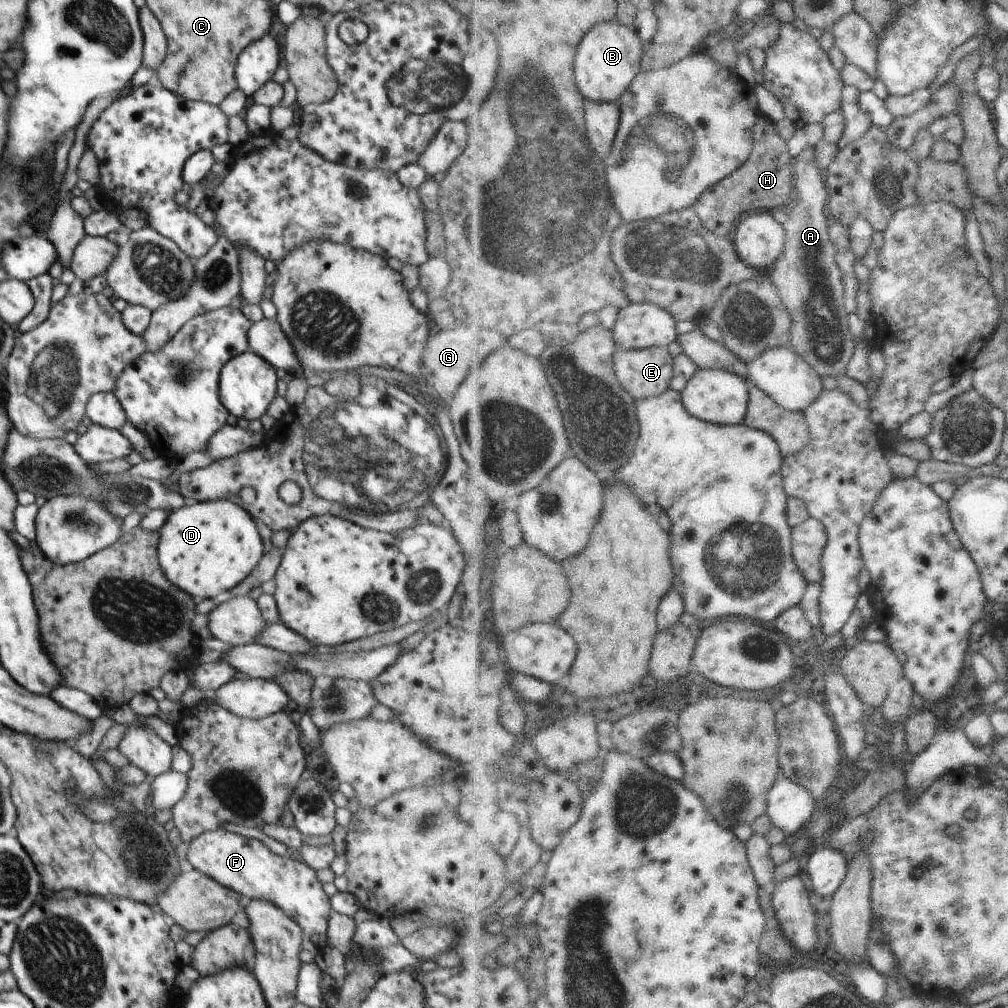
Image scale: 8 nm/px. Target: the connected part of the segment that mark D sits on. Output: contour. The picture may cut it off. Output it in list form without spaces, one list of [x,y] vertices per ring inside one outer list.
[[[227,500],[192,502],[170,512],[159,530],[158,560],[163,573],[195,600],[218,600],[242,582],[264,554],[251,514]]]

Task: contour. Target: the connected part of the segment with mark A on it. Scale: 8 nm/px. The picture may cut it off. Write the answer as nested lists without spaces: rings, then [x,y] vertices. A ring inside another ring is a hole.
[[[809,146],[804,152],[796,159],[796,193],[797,197],[794,199],[794,204],[791,206],[789,212],[788,222],[785,224],[787,228],[787,245],[785,253],[780,257],[780,260],[776,262],[776,265],[768,271],[772,280],[776,283],[776,286],[780,289],[782,298],[786,303],[786,306],[791,310],[795,323],[793,324],[793,340],[790,342],[792,350],[798,351],[822,376],[833,376],[837,380],[844,375],[849,374],[849,366],[855,355],[856,340],[854,340],[854,334],[850,330],[850,313],[844,304],[846,287],[843,283],[843,272],[841,266],[838,264],[837,254],[838,249],[835,242],[832,242],[831,233],[832,222],[830,216],[828,216],[827,206],[829,205],[829,190],[827,187],[826,173],[821,170],[821,166],[817,157],[817,146]]]

